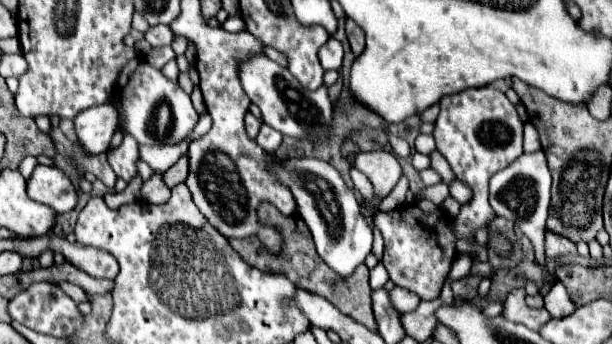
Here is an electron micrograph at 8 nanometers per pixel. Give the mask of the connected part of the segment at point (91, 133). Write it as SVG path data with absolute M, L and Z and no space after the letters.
M112 103L84 109L80 115L76 115L74 127L84 151L92 155L104 153L108 151L112 135L118 129L118 111Z

